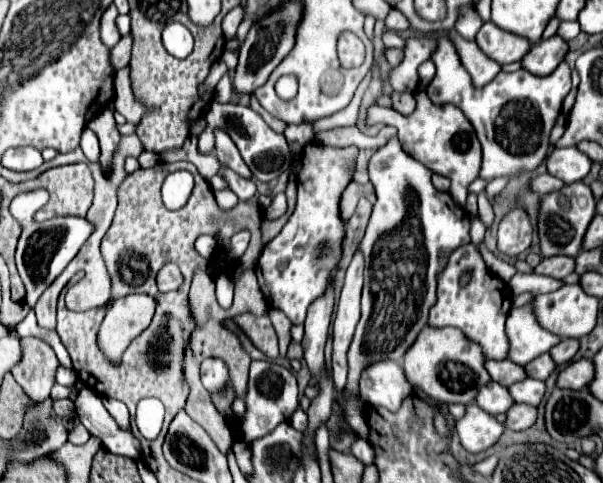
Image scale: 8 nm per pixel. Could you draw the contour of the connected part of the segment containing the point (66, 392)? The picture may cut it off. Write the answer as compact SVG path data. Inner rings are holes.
M55 383L53 388L51 389L50 398L51 399L63 399L63 398L69 398L70 400L75 400L77 397L77 387L74 385L73 387L65 387L58 383Z

